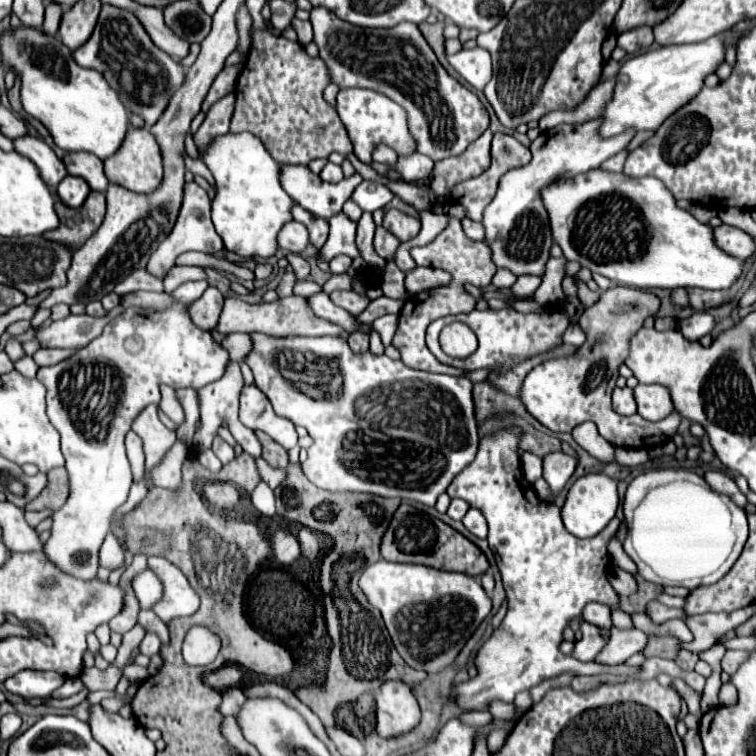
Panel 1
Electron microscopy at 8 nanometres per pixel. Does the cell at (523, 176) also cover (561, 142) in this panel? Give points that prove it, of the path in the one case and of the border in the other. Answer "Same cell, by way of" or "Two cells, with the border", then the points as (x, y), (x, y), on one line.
Same cell, by way of (560, 151)

